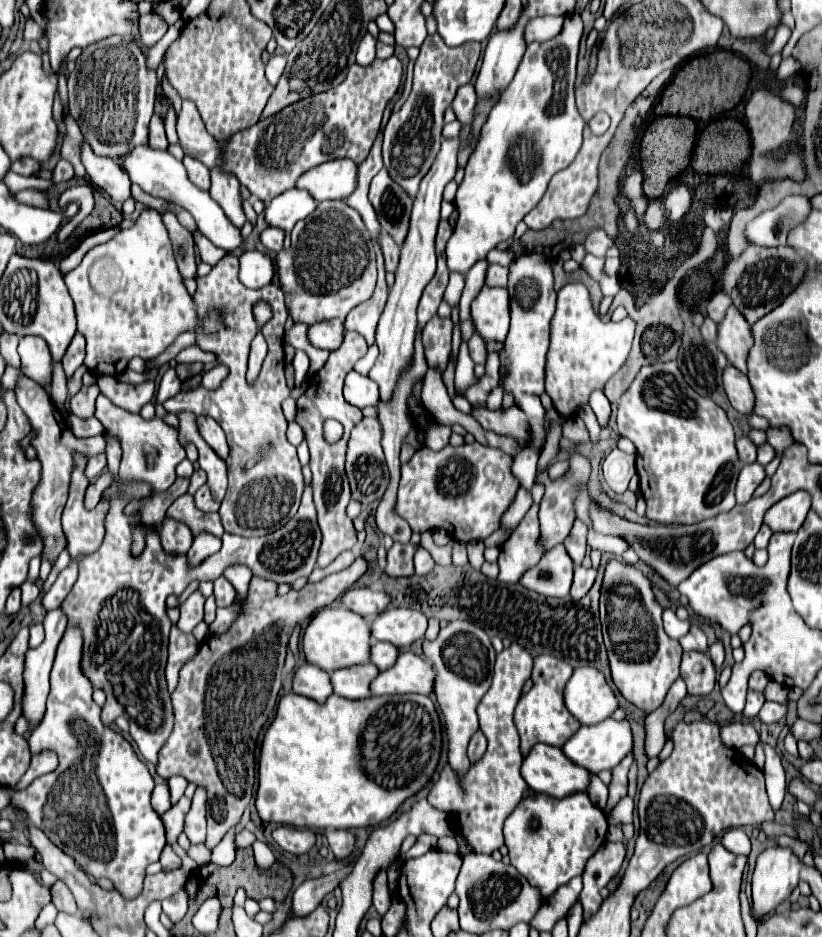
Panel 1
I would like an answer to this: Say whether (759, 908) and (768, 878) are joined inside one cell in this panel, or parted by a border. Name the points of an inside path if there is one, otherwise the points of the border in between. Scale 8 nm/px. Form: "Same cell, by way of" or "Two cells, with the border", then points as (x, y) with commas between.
Same cell, by way of (769, 893)

